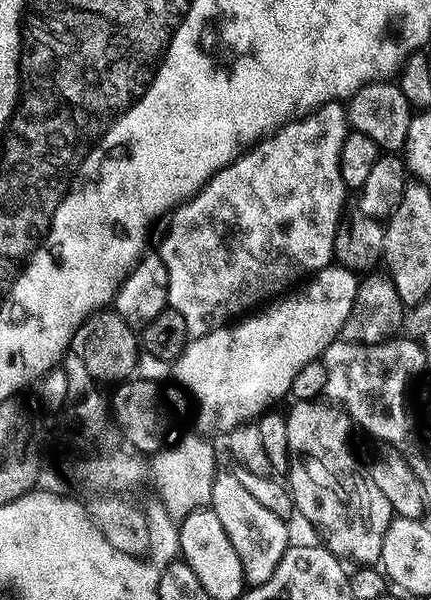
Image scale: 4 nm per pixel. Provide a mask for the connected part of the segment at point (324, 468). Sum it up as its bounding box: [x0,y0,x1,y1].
[285,399,396,566]

